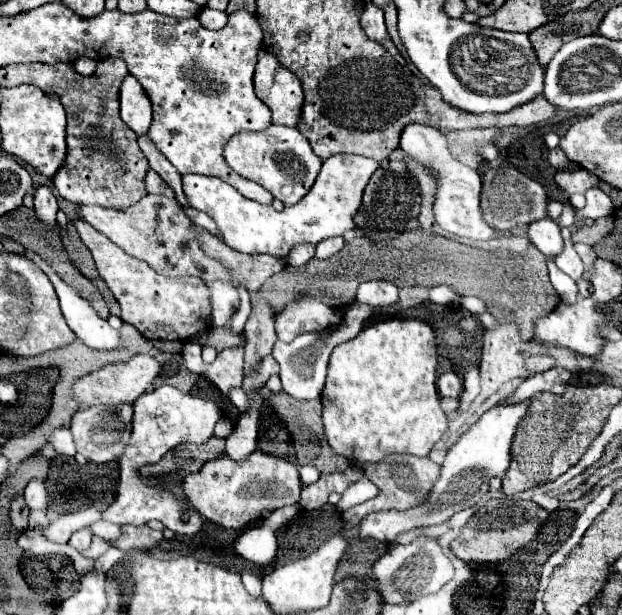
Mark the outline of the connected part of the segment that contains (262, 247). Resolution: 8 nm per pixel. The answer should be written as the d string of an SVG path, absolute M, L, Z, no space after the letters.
M330 156L324 160L310 192L298 204L284 206L282 212L244 198L238 190L234 190L230 184L224 184L220 178L188 174L182 176L182 188L188 206L208 214L216 222L226 246L244 254L270 254L276 258L286 258L288 252L298 244L318 244L324 238L344 236L344 232L354 230L354 214L362 206L362 192L378 168L380 164L376 160L364 156Z

